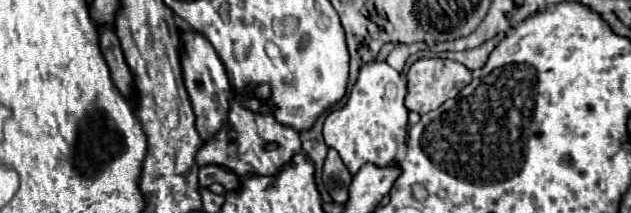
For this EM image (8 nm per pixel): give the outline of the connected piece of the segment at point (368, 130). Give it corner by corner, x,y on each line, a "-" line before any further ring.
386,61
362,65
358,81
348,95
344,107
334,109
324,121
324,141
340,153
340,159
352,175
366,163
386,167
398,151
398,133
404,135
408,125
408,109
404,105
406,79

